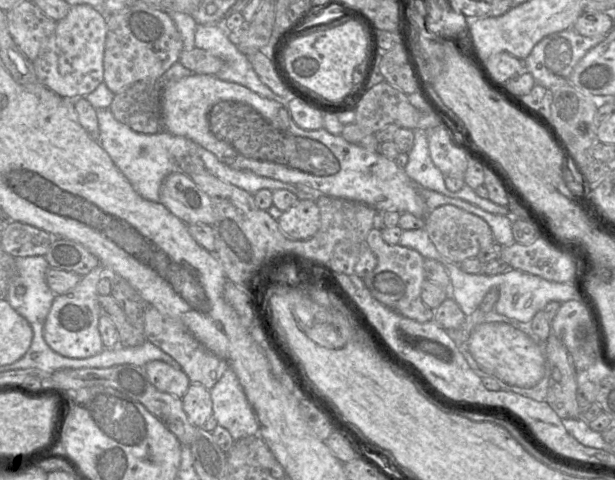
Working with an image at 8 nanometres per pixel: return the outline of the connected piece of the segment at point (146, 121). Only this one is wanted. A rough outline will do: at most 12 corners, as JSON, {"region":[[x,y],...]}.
{"region":[[161,80],[114,95],[113,116],[138,133],[164,130]]}

